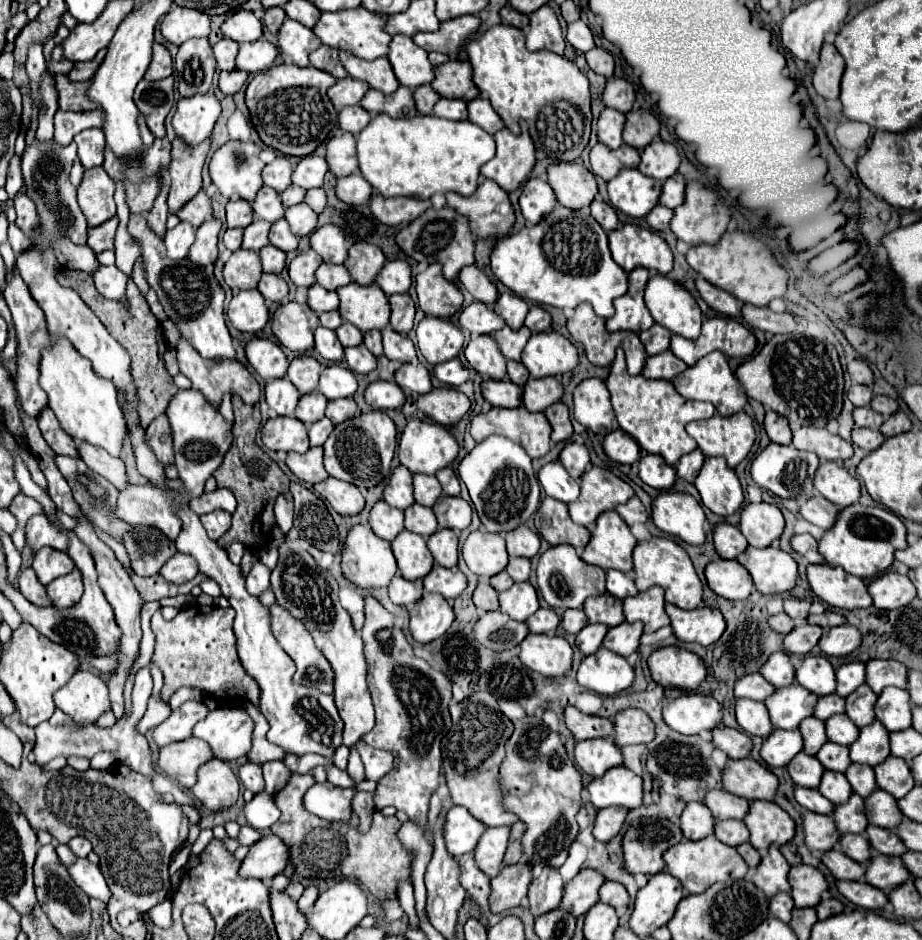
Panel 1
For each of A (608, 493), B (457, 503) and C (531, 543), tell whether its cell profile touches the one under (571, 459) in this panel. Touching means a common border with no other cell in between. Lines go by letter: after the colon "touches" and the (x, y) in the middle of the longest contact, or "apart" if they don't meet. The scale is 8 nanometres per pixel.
A: touches (583, 472)
B: apart
C: apart

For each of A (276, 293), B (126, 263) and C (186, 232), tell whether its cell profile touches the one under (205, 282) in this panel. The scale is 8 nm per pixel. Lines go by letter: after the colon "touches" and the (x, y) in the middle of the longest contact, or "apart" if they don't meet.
A: apart
B: touches (134, 238)
C: touches (168, 255)

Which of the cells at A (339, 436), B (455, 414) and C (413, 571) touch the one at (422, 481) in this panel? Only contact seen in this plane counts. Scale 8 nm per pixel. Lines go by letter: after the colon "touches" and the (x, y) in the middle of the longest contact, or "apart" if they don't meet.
A: apart
B: apart
C: apart

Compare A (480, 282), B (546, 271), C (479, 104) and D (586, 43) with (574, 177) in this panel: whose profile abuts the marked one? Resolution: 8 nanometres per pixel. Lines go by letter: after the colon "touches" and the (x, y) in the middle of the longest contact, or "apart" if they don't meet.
A: apart
B: touches (570, 207)
C: apart
D: apart

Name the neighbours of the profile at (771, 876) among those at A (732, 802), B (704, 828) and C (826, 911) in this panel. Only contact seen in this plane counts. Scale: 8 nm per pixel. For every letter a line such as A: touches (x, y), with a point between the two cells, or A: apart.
A: apart
B: apart
C: apart

